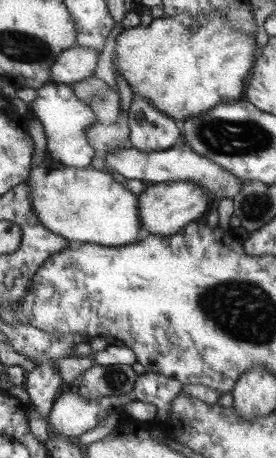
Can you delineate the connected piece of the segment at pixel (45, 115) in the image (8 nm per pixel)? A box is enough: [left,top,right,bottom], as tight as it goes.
[28,83,97,168]

